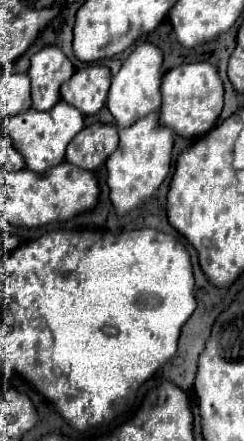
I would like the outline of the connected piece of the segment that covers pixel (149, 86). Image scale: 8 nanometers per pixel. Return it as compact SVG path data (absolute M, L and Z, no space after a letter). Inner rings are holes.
M141 43L127 57L121 71L113 77L113 85L111 85L111 91L109 91L109 97L107 97L107 107L109 107L109 111L115 119L115 125L119 129L129 127L131 123L141 119L143 115L159 111L159 107L161 107L161 89L159 89L159 85L161 85L161 77L163 77L161 63L163 63L161 49L155 47L153 43Z

